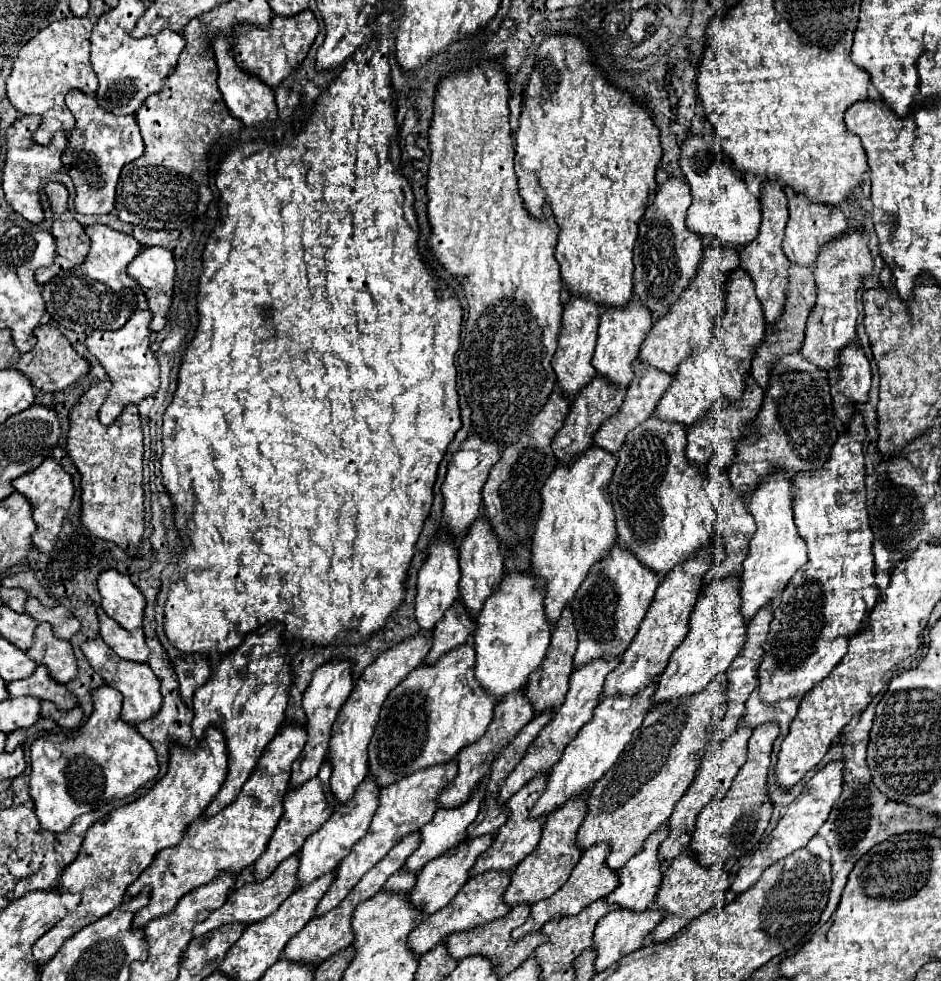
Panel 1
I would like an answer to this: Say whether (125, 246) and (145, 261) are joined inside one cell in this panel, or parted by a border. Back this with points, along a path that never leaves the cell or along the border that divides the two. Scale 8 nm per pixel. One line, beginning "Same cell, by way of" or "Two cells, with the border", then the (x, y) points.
Two cells, with the border (142, 248), (142, 251), (127, 267), (127, 273), (137, 282), (137, 285), (147, 296), (148, 308)

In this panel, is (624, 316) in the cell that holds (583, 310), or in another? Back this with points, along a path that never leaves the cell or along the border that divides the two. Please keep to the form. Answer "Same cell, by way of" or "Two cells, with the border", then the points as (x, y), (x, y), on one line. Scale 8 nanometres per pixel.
Two cells, with the border (598, 374), (595, 367), (592, 366), (592, 360), (598, 339), (598, 326), (600, 323), (601, 310)

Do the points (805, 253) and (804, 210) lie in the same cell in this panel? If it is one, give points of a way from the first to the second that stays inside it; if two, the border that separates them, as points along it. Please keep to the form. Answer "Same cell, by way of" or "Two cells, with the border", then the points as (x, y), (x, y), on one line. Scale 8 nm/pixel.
Same cell, by way of (805, 232)

